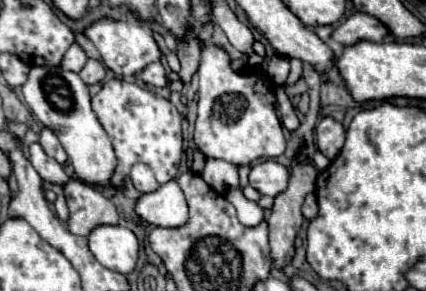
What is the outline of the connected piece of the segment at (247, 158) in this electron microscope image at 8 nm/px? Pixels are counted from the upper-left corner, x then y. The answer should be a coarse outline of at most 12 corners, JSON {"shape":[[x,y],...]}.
{"shape":[[203,47],[195,143],[251,165],[285,153],[269,79]]}

